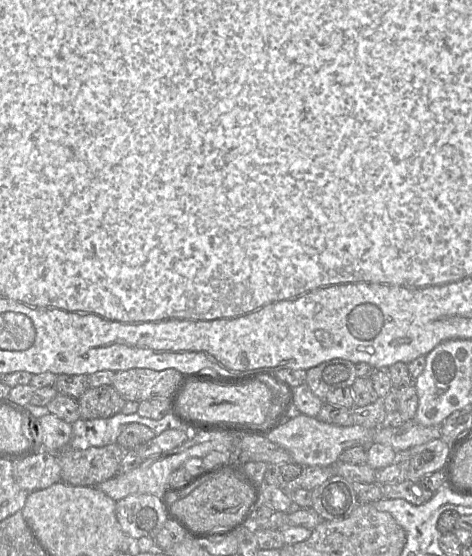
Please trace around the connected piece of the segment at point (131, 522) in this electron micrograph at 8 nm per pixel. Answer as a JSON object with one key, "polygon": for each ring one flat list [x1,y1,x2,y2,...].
{"polygon":[[132,494,116,501,122,531,131,539,155,538,167,520,157,494]]}

